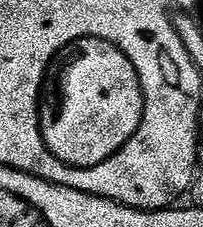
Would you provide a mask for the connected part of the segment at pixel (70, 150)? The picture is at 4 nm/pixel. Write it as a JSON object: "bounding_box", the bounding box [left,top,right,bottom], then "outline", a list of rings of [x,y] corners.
{"bounding_box":[40,37,145,169],"outline":[[[81,37],[73,42],[71,53],[74,57],[62,67],[61,73],[52,74],[53,94],[49,102],[47,97],[40,106],[41,134],[55,159],[75,169],[90,169],[119,152],[136,135],[145,114],[145,92],[141,90],[137,68],[118,45],[101,37]]]}

